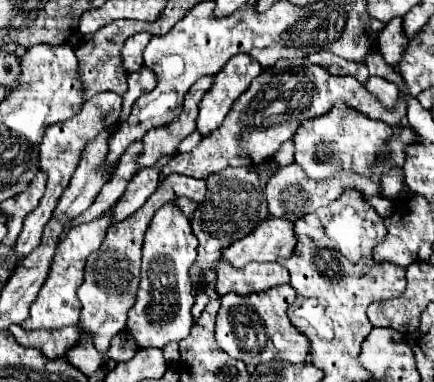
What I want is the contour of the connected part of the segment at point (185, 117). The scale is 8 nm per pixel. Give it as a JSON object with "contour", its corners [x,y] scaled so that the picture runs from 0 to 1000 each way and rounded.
{"contour":[[[461,204],[429,246],[424,257],[424,288],[419,298],[392,319],[387,330],[355,335],[327,361],[332,393],[318,408],[318,435],[323,440],[350,440],[369,414],[396,408],[410,387],[410,377],[452,340],[452,309],[456,309],[456,267],[484,230],[488,204]]]}

